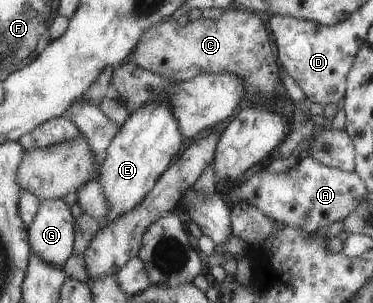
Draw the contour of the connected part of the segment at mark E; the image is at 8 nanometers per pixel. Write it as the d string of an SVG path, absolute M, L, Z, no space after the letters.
M168 93L160 95L128 116L106 148L106 155L96 178L102 186L108 204L108 211L100 220L102 227L131 212L145 200L159 182L160 176L171 166L179 148L184 148L183 139L180 123L168 102Z

